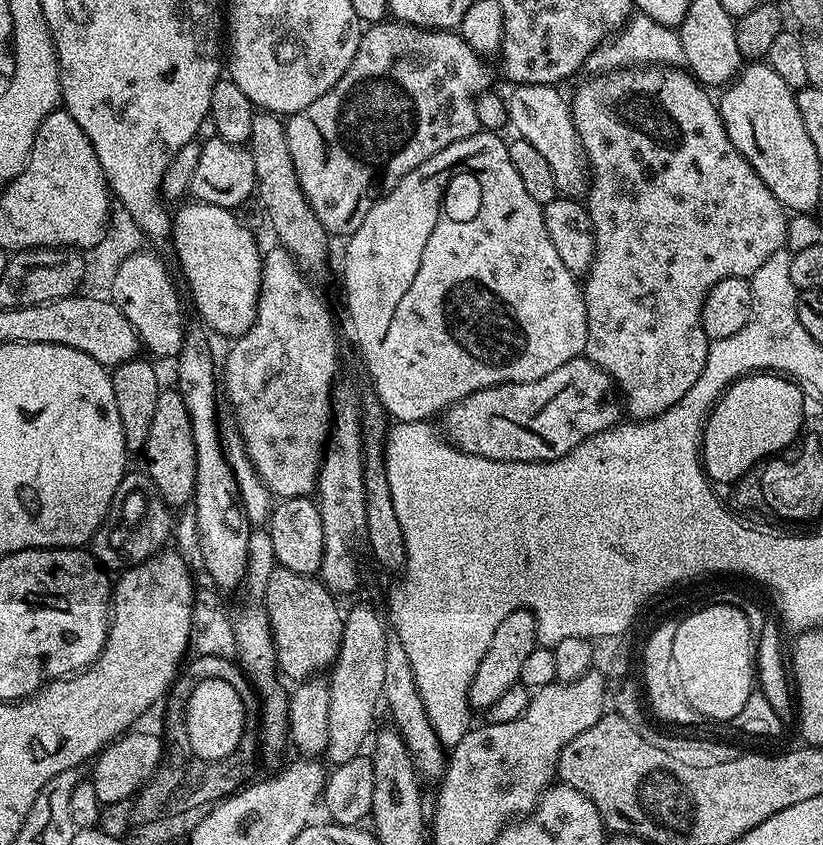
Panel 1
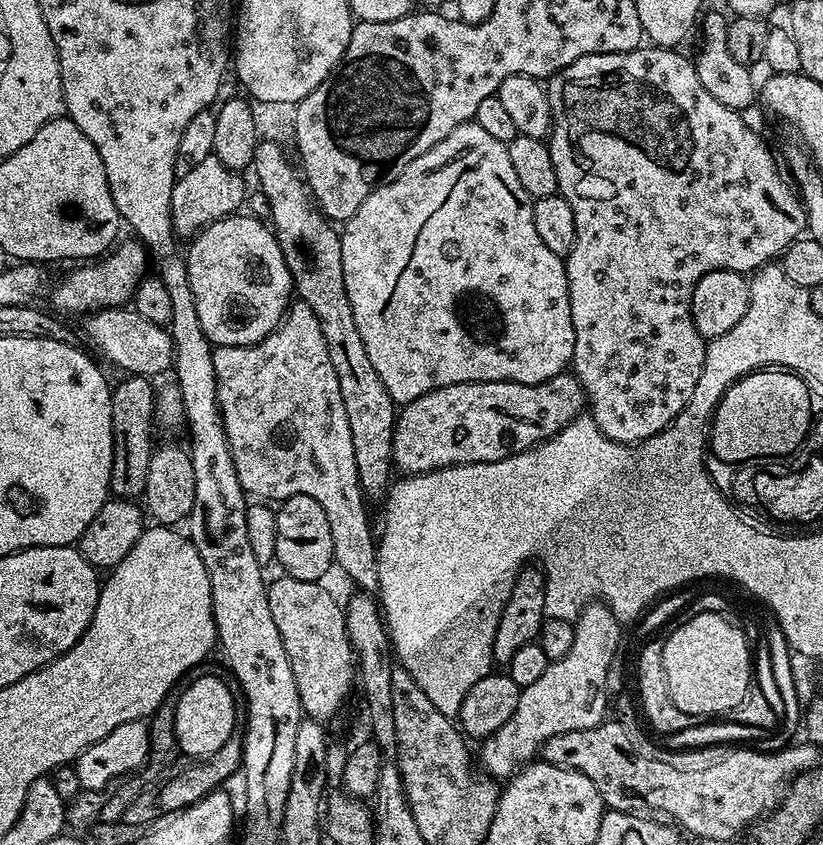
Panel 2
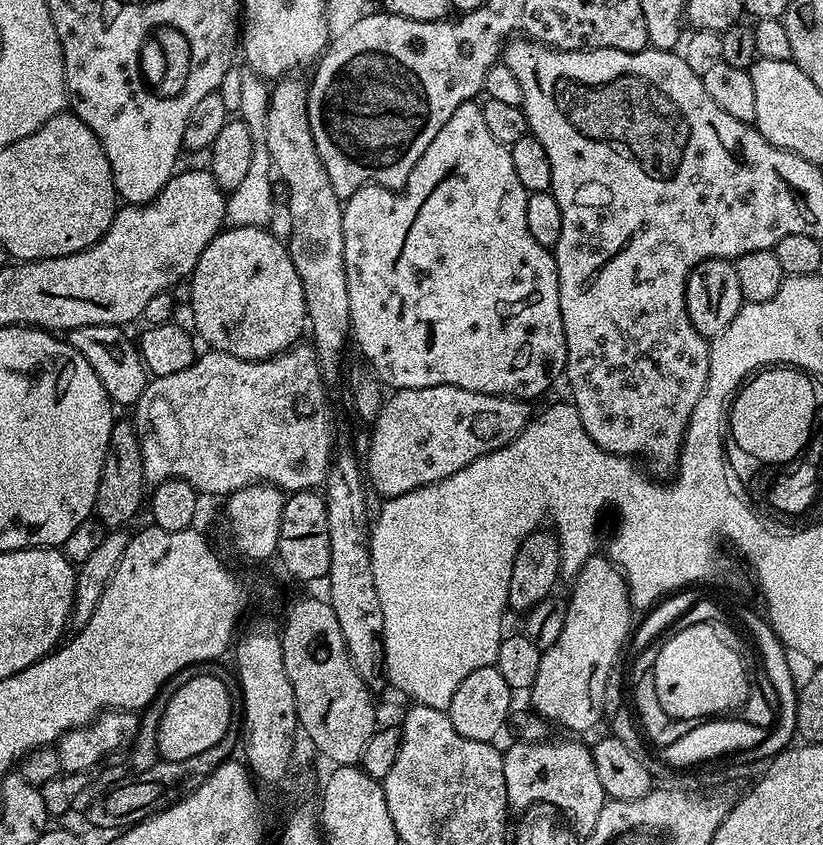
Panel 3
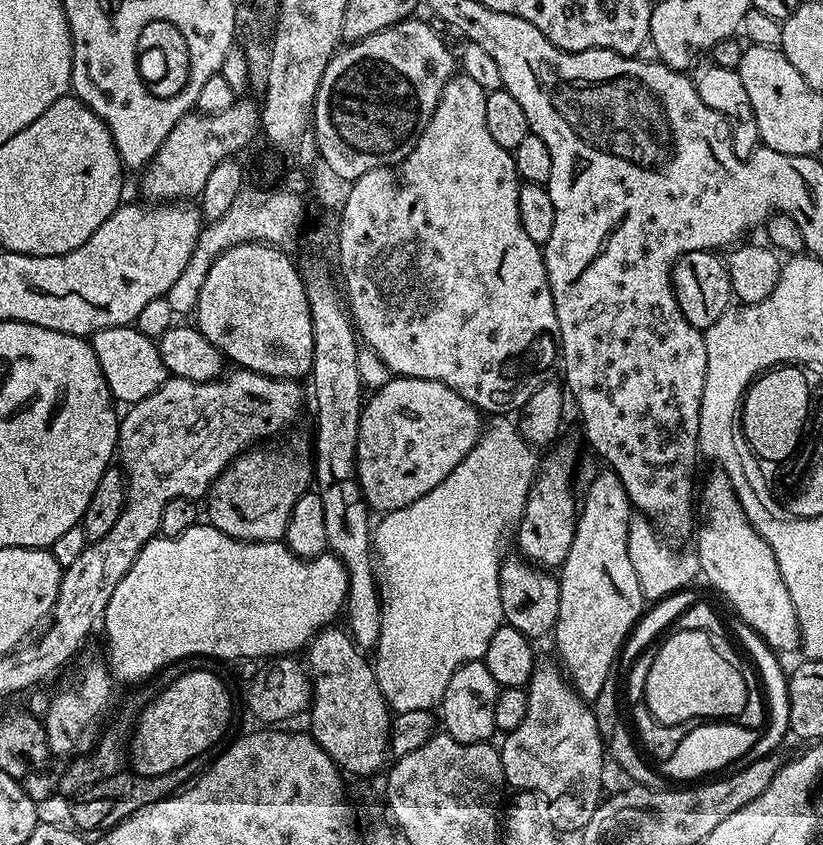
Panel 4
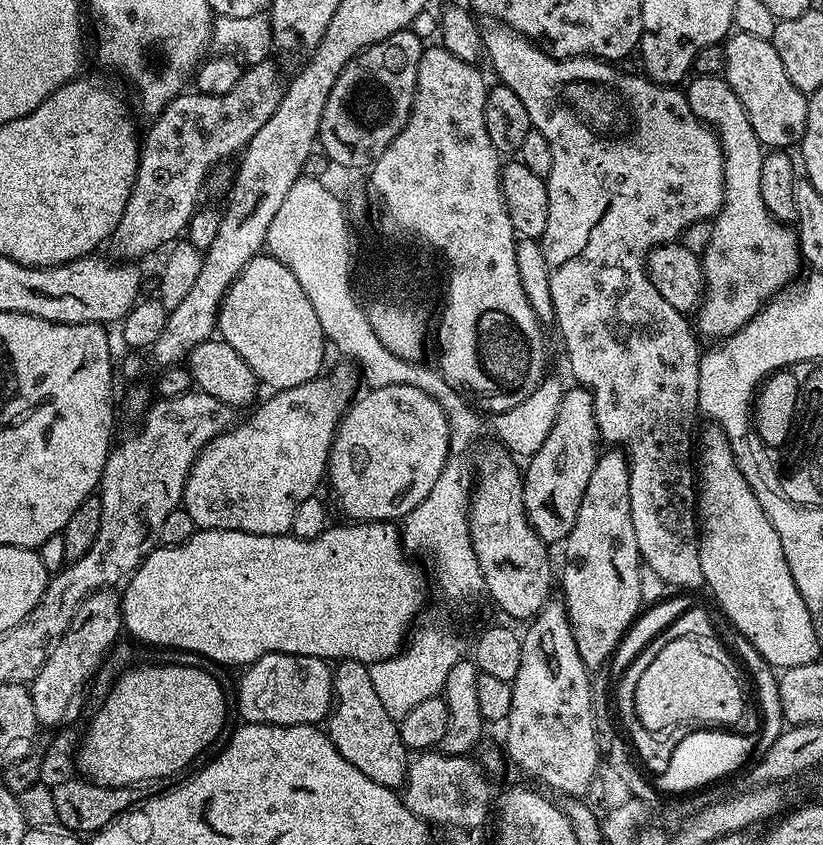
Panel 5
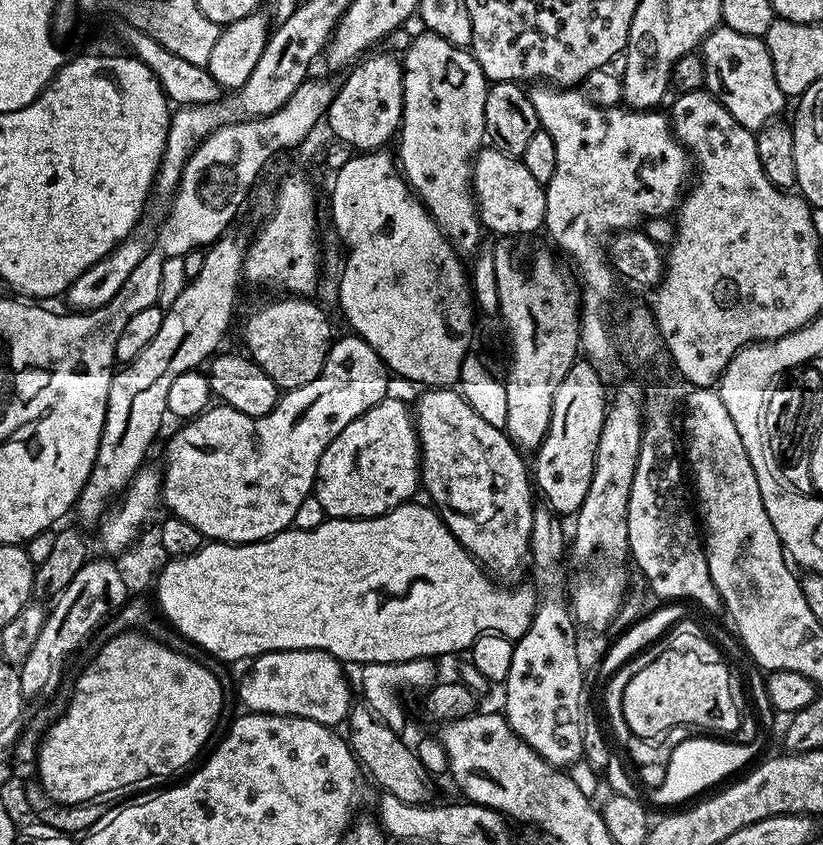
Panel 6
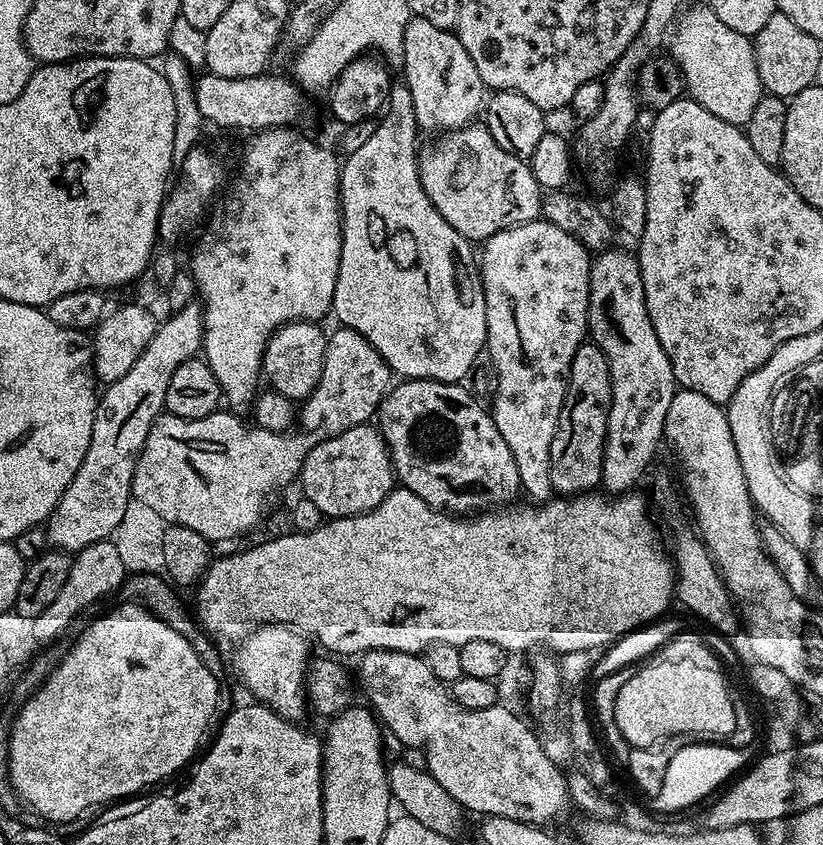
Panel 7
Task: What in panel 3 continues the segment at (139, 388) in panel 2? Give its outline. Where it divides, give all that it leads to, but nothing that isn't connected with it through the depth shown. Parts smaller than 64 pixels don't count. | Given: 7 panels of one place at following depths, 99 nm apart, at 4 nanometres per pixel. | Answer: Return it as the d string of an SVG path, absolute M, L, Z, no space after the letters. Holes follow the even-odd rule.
M117 419L110 430L110 442L108 453L102 466L102 478L98 482L98 494L96 495L95 519L99 520L108 530L120 530L128 524L140 512L140 507L146 504L146 481L144 479L144 467L142 466L142 450L138 446L138 434L136 425L131 419Z

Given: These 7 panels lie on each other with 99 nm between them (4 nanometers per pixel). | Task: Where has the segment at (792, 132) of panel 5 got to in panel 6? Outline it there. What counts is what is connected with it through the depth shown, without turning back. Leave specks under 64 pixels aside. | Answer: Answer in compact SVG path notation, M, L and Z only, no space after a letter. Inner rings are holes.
M717 26L704 39L702 55L706 62L704 88L716 96L742 126L755 134L779 117L776 115L783 110L786 97L782 90L778 90L774 62L770 62L770 50L761 37L738 34L738 30Z

